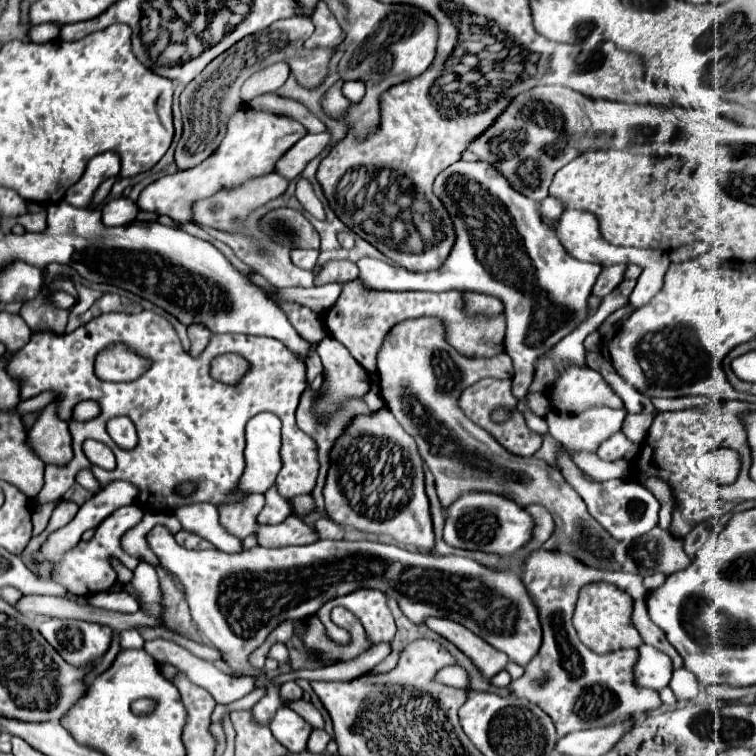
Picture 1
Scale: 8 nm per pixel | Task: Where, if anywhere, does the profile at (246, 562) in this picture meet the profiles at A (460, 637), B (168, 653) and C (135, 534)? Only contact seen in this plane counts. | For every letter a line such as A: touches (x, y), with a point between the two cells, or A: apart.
A: touches (471, 632)
B: touches (237, 677)
C: touches (148, 542)

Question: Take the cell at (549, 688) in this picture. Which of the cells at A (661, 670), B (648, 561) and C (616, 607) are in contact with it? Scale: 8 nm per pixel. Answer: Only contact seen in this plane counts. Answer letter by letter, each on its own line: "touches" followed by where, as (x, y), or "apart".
A: touches (635, 675)
B: touches (592, 566)
C: touches (574, 610)

